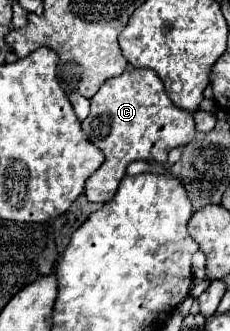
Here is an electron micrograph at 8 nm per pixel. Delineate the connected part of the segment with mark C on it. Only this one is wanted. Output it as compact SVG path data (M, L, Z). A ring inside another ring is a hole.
M128 69L122 75L108 79L90 101L92 109L82 121L82 131L88 135L90 143L106 155L102 167L86 181L84 195L92 203L106 203L114 197L118 183L132 161L166 163L166 157L174 147L188 145L196 135L194 115L178 109L170 101L162 81L150 69Z

